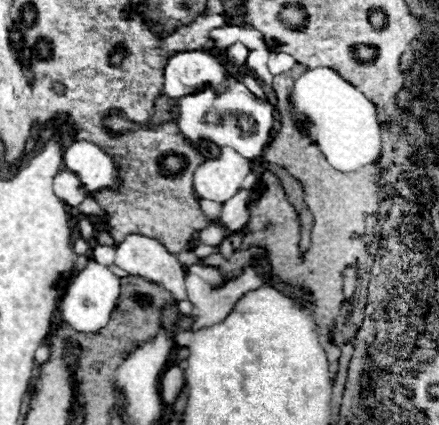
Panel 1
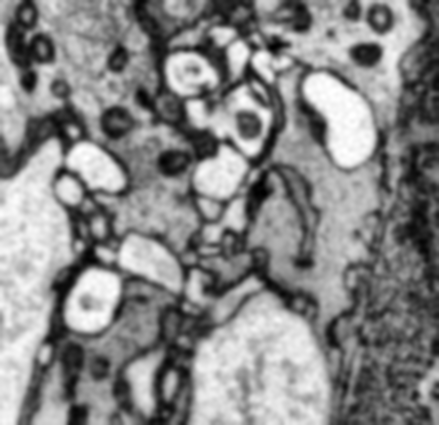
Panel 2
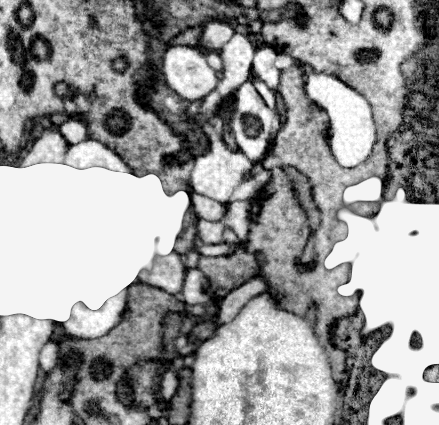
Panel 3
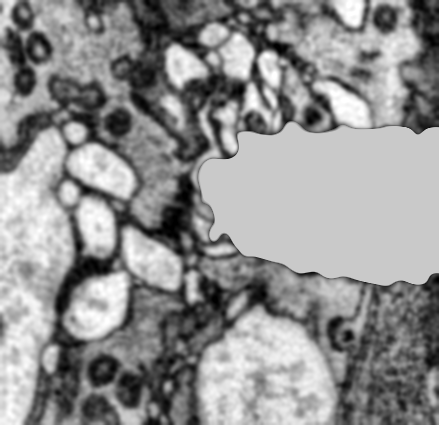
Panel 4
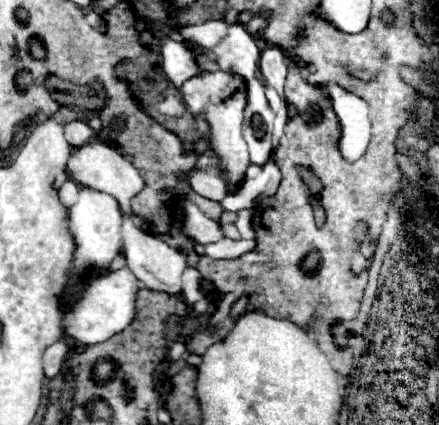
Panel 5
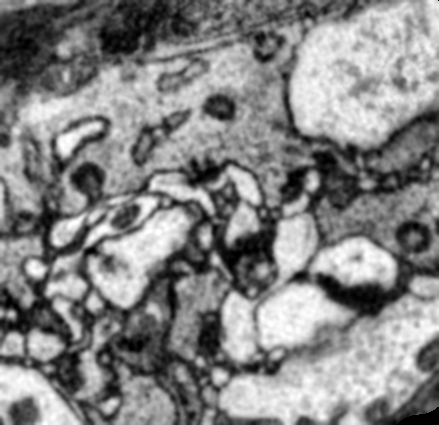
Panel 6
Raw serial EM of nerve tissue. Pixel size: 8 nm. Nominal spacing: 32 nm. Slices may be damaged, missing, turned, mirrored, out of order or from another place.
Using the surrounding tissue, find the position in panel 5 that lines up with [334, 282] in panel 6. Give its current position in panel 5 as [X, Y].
[104, 280]

